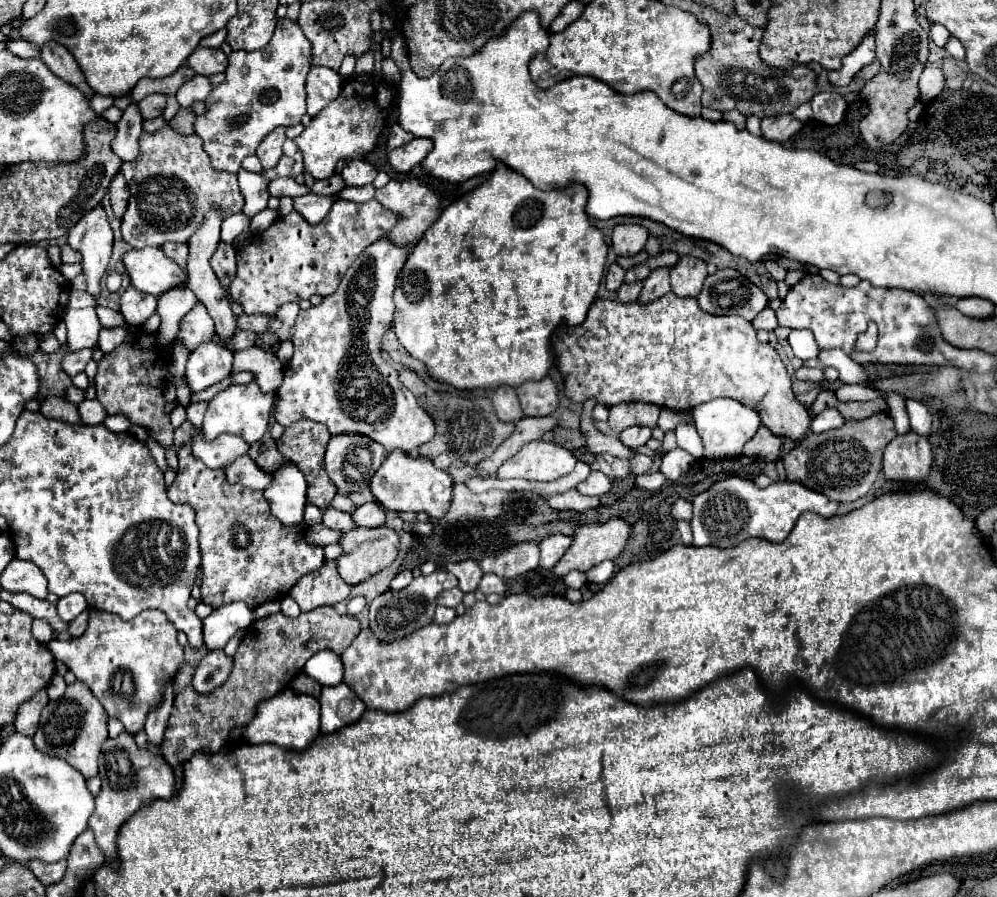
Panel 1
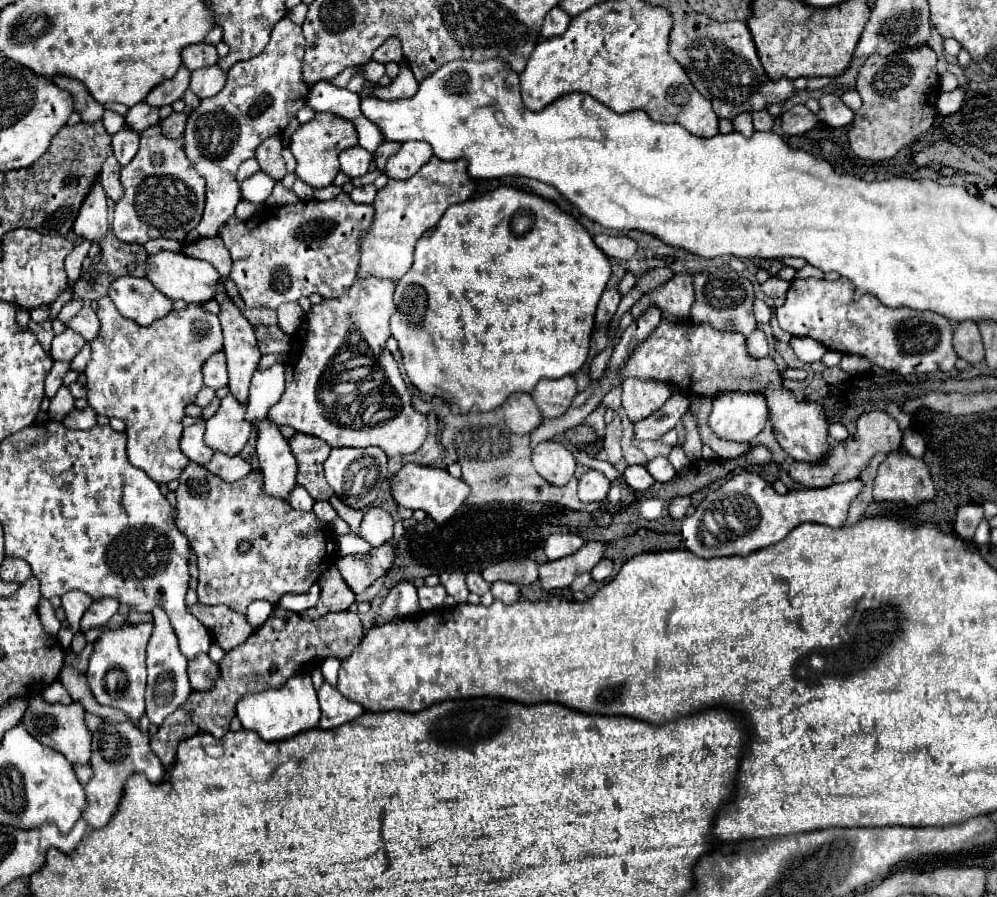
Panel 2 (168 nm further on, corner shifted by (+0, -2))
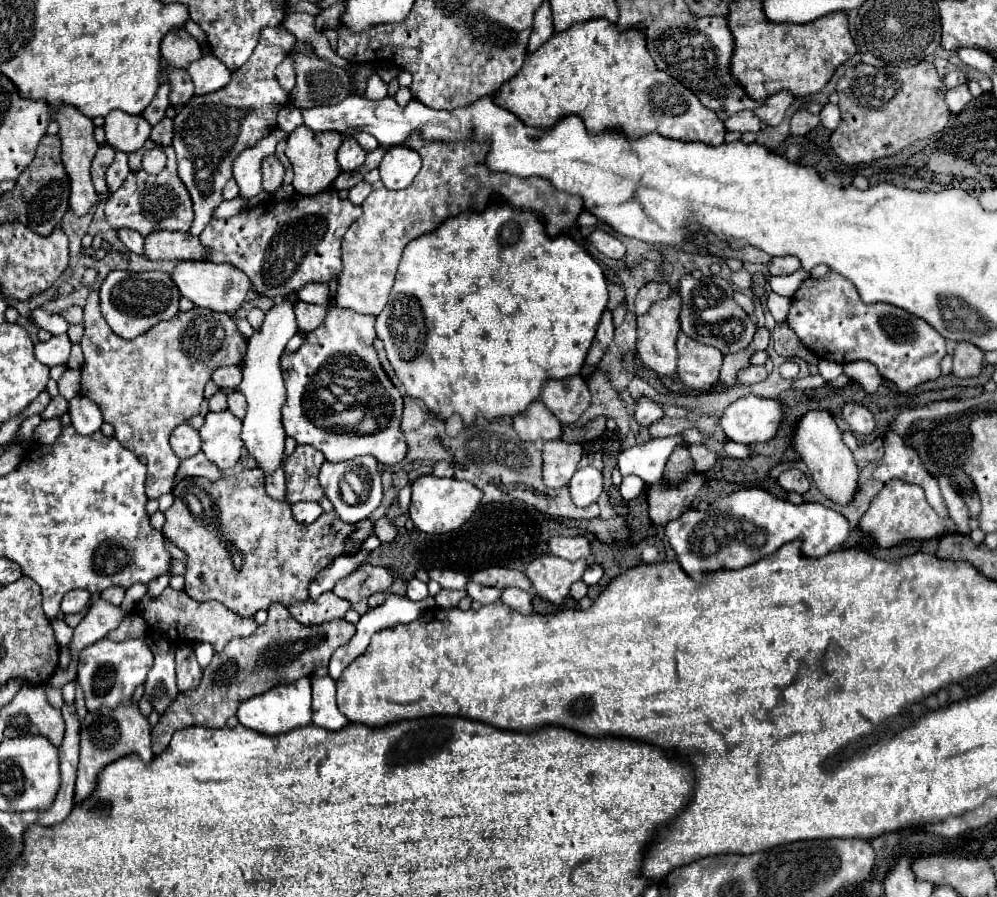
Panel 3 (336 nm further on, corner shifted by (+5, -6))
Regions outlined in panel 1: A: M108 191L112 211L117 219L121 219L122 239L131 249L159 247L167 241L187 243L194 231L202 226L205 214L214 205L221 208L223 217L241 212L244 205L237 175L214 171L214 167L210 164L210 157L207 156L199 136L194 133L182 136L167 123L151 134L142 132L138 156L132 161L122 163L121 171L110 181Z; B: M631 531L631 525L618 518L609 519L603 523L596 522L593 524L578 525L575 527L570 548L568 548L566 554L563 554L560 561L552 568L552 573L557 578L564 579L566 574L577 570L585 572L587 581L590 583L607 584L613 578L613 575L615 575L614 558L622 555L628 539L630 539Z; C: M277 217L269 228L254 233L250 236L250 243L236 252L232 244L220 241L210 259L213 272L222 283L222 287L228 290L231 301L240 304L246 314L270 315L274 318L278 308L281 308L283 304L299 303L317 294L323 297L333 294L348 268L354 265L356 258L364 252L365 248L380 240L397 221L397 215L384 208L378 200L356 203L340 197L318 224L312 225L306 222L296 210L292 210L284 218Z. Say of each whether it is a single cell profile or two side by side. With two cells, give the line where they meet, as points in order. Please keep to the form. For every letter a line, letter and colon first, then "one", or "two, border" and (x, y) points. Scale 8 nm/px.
A: two, border (121, 171), (129, 192), (126, 207), (121, 218)
B: two, border (612, 561), (610, 559), (602, 560), (585, 573)
C: two, border (235, 252), (236, 270), (228, 285), (228, 289)

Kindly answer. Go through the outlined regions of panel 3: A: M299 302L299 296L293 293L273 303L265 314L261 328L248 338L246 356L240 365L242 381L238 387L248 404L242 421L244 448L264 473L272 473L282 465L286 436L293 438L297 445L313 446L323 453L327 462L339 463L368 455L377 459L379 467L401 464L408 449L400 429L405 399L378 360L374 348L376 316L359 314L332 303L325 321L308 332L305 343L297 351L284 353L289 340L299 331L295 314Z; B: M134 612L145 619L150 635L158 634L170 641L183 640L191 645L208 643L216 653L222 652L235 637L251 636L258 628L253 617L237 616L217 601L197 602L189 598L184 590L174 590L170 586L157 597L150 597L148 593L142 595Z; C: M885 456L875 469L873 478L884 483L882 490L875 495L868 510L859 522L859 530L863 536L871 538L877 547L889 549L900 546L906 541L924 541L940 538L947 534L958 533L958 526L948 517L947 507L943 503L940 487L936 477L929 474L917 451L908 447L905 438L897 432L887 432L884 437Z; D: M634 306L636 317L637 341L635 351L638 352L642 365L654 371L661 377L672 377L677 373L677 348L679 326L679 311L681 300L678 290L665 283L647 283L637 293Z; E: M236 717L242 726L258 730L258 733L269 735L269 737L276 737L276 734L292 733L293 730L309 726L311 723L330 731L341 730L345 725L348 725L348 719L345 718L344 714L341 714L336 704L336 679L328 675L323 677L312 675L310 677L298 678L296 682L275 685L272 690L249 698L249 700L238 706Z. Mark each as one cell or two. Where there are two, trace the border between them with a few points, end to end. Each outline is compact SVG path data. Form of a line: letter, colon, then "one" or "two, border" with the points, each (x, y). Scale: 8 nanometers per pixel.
A: two, border (284, 353), (279, 359), (279, 364), (285, 388), (281, 422), (286, 435)
B: one
C: two, border (884, 483), (897, 478), (917, 484), (937, 513), (947, 517)
D: two, border (674, 289), (667, 297), (655, 301), (644, 313), (638, 316)
E: two, border (310, 677), (312, 700), (312, 722)

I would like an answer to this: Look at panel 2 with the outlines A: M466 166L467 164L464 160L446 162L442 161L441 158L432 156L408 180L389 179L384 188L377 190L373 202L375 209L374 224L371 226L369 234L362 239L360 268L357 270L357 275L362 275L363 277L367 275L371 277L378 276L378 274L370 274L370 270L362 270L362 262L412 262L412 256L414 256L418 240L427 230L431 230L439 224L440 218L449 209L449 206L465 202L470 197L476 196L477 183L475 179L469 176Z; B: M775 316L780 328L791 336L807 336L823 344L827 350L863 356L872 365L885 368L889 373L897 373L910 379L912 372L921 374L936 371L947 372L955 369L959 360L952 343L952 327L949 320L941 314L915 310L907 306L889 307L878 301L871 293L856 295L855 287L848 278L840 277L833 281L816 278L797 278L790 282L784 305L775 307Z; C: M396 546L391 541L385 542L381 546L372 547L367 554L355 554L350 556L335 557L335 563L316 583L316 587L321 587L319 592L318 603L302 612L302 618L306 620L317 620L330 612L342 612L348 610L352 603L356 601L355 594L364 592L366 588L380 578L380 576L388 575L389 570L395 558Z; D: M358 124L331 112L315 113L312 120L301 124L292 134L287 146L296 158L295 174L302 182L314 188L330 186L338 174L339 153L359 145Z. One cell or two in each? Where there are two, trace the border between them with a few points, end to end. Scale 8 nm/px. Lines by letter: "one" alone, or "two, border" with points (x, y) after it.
A: one
B: one
C: two, border (334, 563), (341, 578), (354, 595)
D: one

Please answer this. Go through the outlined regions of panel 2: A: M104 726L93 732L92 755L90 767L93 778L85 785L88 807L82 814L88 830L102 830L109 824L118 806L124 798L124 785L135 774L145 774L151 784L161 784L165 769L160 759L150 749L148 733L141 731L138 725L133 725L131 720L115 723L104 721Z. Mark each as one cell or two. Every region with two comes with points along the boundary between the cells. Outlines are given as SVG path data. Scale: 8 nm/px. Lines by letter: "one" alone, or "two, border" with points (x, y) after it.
A: one

